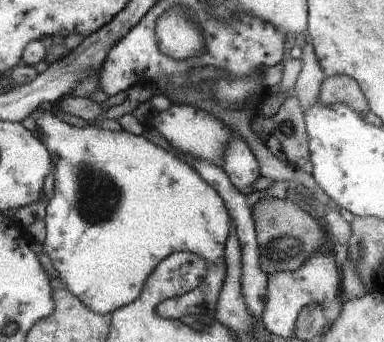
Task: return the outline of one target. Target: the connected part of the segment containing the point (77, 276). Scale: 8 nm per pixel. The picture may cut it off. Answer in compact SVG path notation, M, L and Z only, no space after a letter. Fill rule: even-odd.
M38 108L30 114L36 121L34 133L55 160L55 195L46 207L46 238L43 252L52 260L65 289L96 314L112 314L132 304L142 292L145 280L161 260L174 253L198 254L206 262L206 276L193 291L158 303L157 315L179 319L186 314L213 321L219 292L226 278L225 244L230 236L230 215L218 192L196 171L186 166L150 135L137 136L127 131L109 131L88 125L75 127L55 113Z

